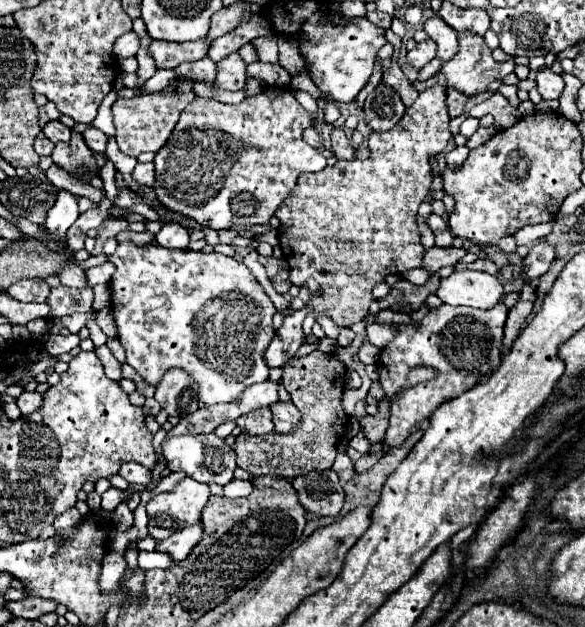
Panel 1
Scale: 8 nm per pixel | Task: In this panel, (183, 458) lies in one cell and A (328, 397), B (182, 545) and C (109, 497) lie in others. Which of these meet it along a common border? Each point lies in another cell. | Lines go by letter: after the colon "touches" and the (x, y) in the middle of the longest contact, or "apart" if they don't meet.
A: touches (236, 457)
B: apart
C: apart

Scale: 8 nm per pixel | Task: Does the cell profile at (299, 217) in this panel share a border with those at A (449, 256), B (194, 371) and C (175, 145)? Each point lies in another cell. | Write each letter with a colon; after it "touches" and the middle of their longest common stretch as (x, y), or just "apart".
A: touches (423, 258)
B: touches (266, 350)
C: touches (296, 184)

